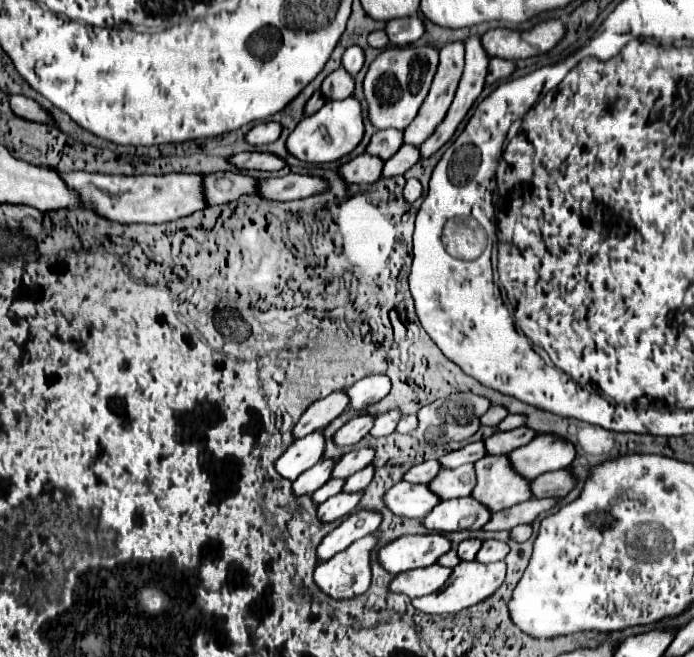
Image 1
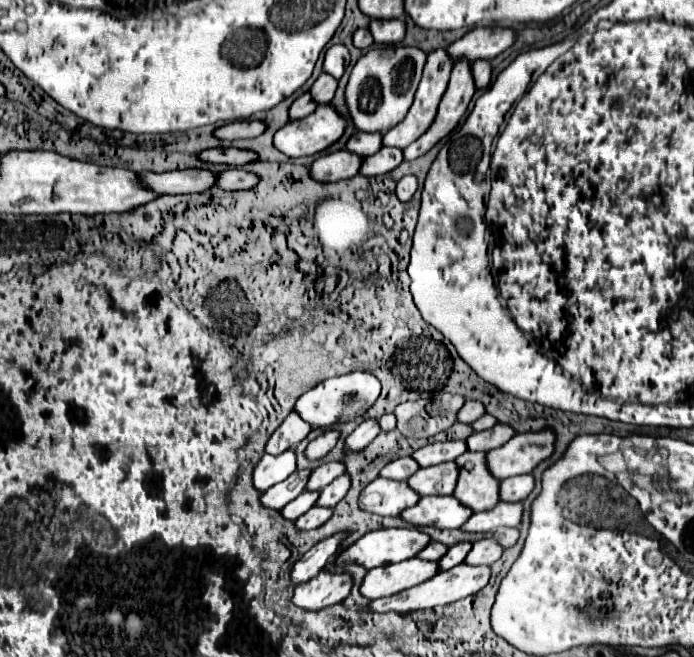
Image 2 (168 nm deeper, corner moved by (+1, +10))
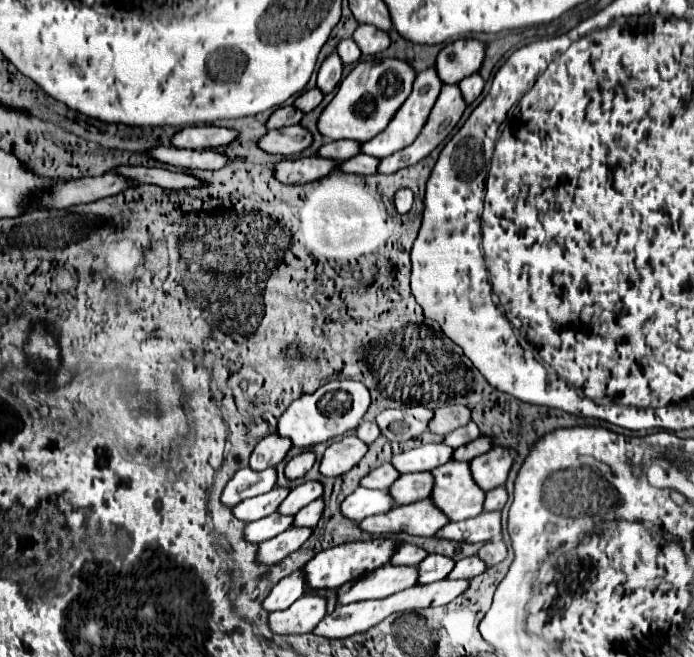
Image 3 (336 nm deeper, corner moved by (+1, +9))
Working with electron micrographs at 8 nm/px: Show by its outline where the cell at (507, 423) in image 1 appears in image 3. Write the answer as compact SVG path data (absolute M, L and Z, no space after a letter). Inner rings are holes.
M470 421L468 425L464 425L464 427L460 427L460 429L452 431L452 433L448 433L446 439L444 439L444 443L446 443L446 445L452 445L454 449L458 449L460 445L466 445L466 443L474 441L478 435L480 435L478 425L476 425L474 421Z

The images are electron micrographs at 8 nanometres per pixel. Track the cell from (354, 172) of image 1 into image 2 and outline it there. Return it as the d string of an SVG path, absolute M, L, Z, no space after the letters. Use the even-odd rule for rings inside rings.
M340 150L340 152L316 158L310 166L310 176L316 182L338 182L338 180L356 176L360 170L360 164L362 164L360 156Z

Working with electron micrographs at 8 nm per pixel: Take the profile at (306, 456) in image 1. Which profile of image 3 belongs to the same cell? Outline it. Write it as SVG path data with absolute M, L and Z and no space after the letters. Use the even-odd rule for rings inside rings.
M250 467L240 469L226 485L224 493L222 493L222 503L224 505L238 505L244 499L268 493L270 489L276 487L278 481L278 473L274 467L268 467L264 471L254 471Z

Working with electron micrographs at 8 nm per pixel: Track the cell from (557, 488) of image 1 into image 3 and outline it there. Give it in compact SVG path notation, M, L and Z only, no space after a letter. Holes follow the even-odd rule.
M496 487L488 491L484 501L484 511L500 511L506 505L506 499L508 499L508 493L504 487Z

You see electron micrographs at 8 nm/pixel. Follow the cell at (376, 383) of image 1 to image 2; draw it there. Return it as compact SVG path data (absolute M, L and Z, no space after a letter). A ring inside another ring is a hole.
M350 372L344 376L322 380L320 384L304 392L296 400L294 410L302 420L306 420L312 426L312 430L330 428L336 422L348 422L362 416L376 402L378 394L380 394L380 380L376 376L372 376L370 372Z

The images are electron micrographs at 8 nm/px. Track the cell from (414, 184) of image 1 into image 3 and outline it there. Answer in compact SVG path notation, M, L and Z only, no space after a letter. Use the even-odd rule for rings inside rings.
M398 189L396 195L394 195L394 203L396 203L396 209L398 213L408 213L410 207L412 207L412 201L414 201L414 193L412 189Z

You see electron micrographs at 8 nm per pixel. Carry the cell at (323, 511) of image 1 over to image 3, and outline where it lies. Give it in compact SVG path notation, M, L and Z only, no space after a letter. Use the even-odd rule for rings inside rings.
M292 525L292 527L288 527L284 533L272 537L270 541L264 541L264 545L260 543L260 547L258 547L258 561L268 563L268 565L278 563L278 561L282 561L286 555L290 555L290 553L294 553L296 549L300 549L300 545L302 545L310 535L312 535L312 527L302 529L302 527Z

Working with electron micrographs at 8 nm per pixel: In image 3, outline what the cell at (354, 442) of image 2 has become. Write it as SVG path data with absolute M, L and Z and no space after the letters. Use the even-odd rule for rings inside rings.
M348 433L336 439L324 453L320 463L320 473L326 477L340 477L350 471L368 451L368 445L356 437L356 433Z

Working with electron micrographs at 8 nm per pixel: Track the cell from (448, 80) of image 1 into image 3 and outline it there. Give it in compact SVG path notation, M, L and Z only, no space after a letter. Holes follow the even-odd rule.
M428 67L428 69L420 71L418 77L416 77L416 81L414 81L414 89L412 89L408 101L398 109L398 113L396 113L392 125L388 125L388 129L384 129L384 133L378 133L372 141L362 143L362 151L364 151L366 155L384 159L384 157L388 157L388 155L392 155L392 153L396 153L396 151L400 151L400 149L412 145L414 139L420 135L422 127L424 127L426 121L428 121L430 111L432 111L432 107L434 107L434 103L436 103L436 99L438 99L438 95L440 95L442 85L444 85L444 83L442 83L442 79L438 77L436 67Z

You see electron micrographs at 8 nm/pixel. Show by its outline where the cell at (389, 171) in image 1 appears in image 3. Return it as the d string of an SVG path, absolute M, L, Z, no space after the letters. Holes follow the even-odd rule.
M360 153L360 155L356 155L356 157L348 159L348 161L342 161L340 171L354 173L354 175L374 175L378 171L378 165L380 165L378 157Z

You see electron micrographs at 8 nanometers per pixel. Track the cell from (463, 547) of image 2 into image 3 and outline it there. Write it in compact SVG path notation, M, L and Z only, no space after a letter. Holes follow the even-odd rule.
M432 553L418 565L418 569L420 569L420 581L418 583L440 581L440 579L448 577L448 573L454 569L454 565L456 565L456 561L452 557Z

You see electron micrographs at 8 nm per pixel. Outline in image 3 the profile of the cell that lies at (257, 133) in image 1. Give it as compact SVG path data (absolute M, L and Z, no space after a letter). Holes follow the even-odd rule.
M202 125L202 127L186 127L178 131L172 139L174 147L184 149L216 149L230 145L236 141L238 133L234 129L226 127L214 127L214 125Z

